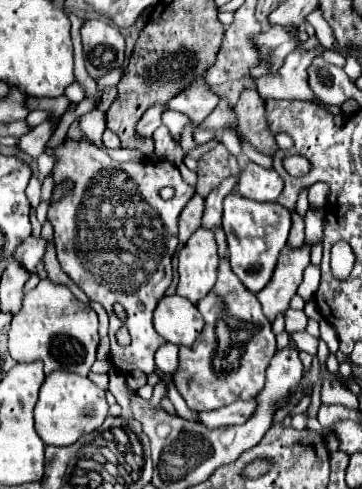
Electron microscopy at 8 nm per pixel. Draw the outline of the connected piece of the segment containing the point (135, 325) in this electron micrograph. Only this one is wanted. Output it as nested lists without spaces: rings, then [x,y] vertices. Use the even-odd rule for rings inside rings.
[[[66,141],[66,143],[62,143],[62,145],[58,145],[56,149],[54,149],[54,153],[58,155],[58,163],[54,165],[54,181],[62,181],[62,179],[70,179],[70,181],[74,181],[74,191],[68,195],[68,197],[64,197],[64,199],[60,199],[60,201],[56,201],[56,203],[52,203],[52,207],[48,209],[48,221],[52,223],[52,227],[54,227],[54,245],[56,245],[56,253],[58,253],[58,261],[60,261],[60,265],[62,265],[62,269],[64,269],[64,273],[90,297],[90,299],[94,299],[94,301],[98,301],[106,311],[108,311],[108,315],[110,315],[110,361],[112,361],[112,365],[118,369],[118,371],[122,371],[124,375],[128,375],[128,373],[132,373],[132,371],[142,371],[142,373],[152,373],[154,369],[156,369],[156,363],[154,363],[154,351],[162,345],[162,343],[166,343],[158,333],[156,333],[156,329],[154,329],[154,325],[152,325],[152,313],[154,313],[154,309],[156,309],[156,305],[158,305],[158,301],[164,297],[164,293],[166,293],[166,289],[170,287],[170,283],[172,283],[172,255],[174,255],[174,251],[176,251],[176,245],[178,245],[178,215],[180,215],[180,211],[186,207],[186,203],[192,199],[192,195],[196,193],[194,191],[194,187],[192,185],[188,185],[184,179],[182,179],[182,175],[180,175],[180,171],[172,165],[172,163],[164,163],[164,161],[150,161],[150,159],[146,159],[146,161],[142,161],[142,163],[116,163],[116,161],[112,161],[108,155],[104,155],[98,147],[94,147],[92,143],[88,143],[88,141],[82,141],[82,143],[76,143],[76,141]],[[162,187],[172,187],[176,193],[174,193],[174,197],[172,199],[162,199],[160,195],[158,195],[158,191],[162,189]],[[116,303],[120,303],[122,307],[124,307],[124,311],[126,311],[126,317],[122,319],[116,311],[114,311],[114,305]],[[122,325],[126,325],[126,329],[128,329],[128,333],[130,333],[130,337],[132,337],[132,343],[128,345],[128,347],[120,347],[118,343],[116,343],[116,331],[122,327]]]

